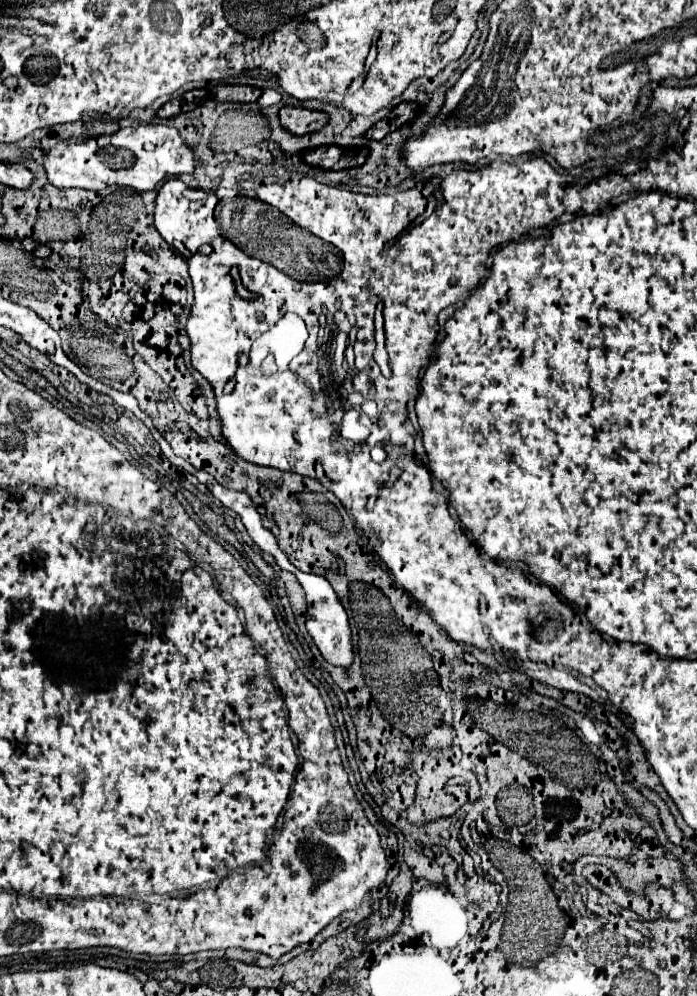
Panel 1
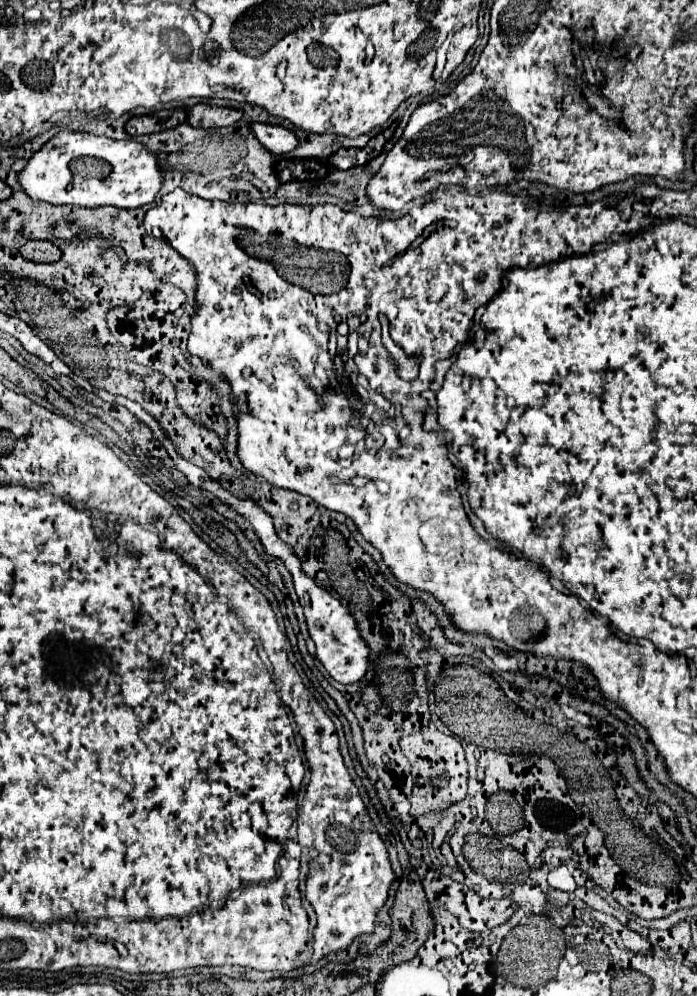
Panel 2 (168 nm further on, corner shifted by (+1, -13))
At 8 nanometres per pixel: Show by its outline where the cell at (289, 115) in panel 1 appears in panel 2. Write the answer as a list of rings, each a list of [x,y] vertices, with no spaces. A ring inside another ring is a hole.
[[[252,123],[252,131],[258,137],[258,141],[274,155],[288,155],[290,151],[294,151],[300,145],[300,139],[282,125]]]

